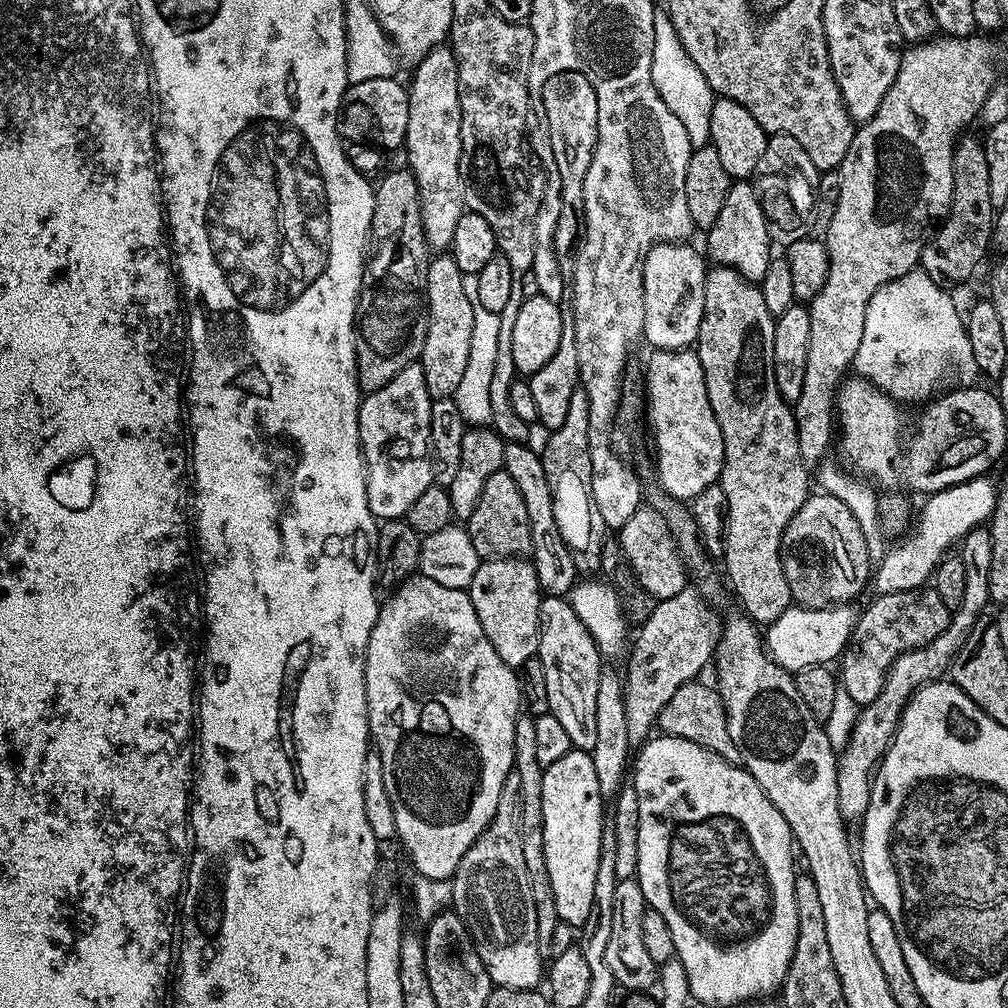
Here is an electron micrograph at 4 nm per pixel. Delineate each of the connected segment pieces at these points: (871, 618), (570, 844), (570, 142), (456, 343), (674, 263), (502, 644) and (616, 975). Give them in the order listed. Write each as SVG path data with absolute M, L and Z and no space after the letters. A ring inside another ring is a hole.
M925 586L922 588L915 588L915 590L906 590L905 592L886 592L880 595L877 595L877 600L873 602L872 605L869 606L865 612L862 612L862 615L859 617L858 623L854 629L854 640L855 643L860 643L857 646L856 652L860 656L852 656L848 660L848 665L844 668L844 676L842 672L842 688L843 691L846 691L850 694L850 698L855 700L857 705L861 705L864 701L864 696L875 696L878 698L880 694L882 694L882 690L884 689L884 683L888 678L888 672L892 669L892 664L895 663L896 659L903 655L904 652L911 652L915 653L917 650L923 649L920 648L923 646L931 645L932 641L939 638L939 636L948 629L950 623L950 609L946 606L946 602L942 602L942 598L936 593L935 587L932 586Z
M573 750L558 758L544 769L542 778L542 842L546 870L550 874L550 886L554 890L554 906L559 923L569 924L574 930L585 927L590 918L590 906L594 906L594 878L598 878L600 843L606 831L604 825L606 797L598 784L598 770L594 768L591 751Z
M580 72L554 74L551 83L544 88L544 105L546 106L546 118L543 123L547 124L550 134L550 146L547 151L554 158L554 162L558 162L558 175L562 177L562 194L560 196L564 200L558 222L550 230L550 236L552 236L550 248L556 254L556 261L562 274L568 278L571 277L576 265L576 249L584 231L584 183L586 182L586 170L590 170L590 158L596 149L596 131L598 130L596 87Z
M440 254L435 257L436 261L433 262L429 268L426 268L426 276L428 272L428 280L426 279L426 307L428 310L428 333L426 334L426 342L424 343L424 349L420 351L420 359L418 361L419 367L422 369L422 376L424 372L424 384L423 387L430 393L433 400L447 400L452 398L455 391L458 390L458 384L462 382L462 378L466 374L467 363L470 359L470 340L474 331L475 324L475 308L476 304L474 300L466 296L466 290L464 289L464 281L466 279L463 272L458 270L458 266L454 262L454 258L450 254Z
M688 242L652 245L644 263L644 323L642 334L656 350L684 350L697 343L704 317L706 256ZM705 260L705 264L704 264Z
M519 555L485 559L477 563L476 573L466 591L474 602L486 636L505 664L513 670L523 669L526 661L540 650L542 589L535 563Z
M639 879L617 880L614 890L614 906L610 910L610 938L606 938L606 966L610 966L610 974L617 985L620 984L628 992L648 992L658 984L658 965L650 958L646 946L642 943L642 914L646 905L640 889Z

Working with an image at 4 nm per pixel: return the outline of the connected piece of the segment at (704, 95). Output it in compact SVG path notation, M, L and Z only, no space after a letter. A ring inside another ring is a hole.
M657 27L654 38L654 58L652 59L652 77L654 86L670 106L670 110L686 126L686 134L690 138L693 149L703 148L712 138L712 105L714 93L710 82L706 80L702 70L694 62L688 51L684 49L684 41L681 40L675 27Z

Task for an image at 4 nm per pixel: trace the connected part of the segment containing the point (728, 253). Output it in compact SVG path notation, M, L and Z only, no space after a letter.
M748 182L733 183L722 206L722 214L718 214L718 222L714 222L714 226L707 229L706 252L713 265L732 268L749 282L760 282L773 262L774 244L768 235L768 223L755 187L751 183L744 183Z

